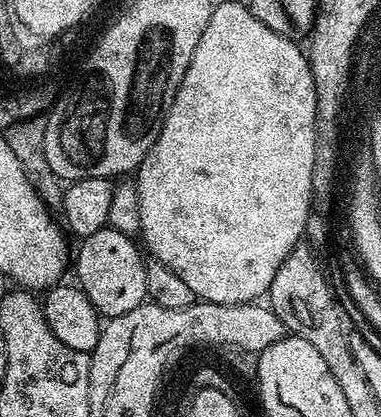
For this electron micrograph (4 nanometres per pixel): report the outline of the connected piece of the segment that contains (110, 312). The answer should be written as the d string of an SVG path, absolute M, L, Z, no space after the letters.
M104 228L93 232L93 236L82 239L78 243L79 255L73 258L73 274L77 279L79 289L85 292L85 296L89 296L89 300L93 304L93 308L104 319L116 318L125 312L133 312L133 308L143 305L148 301L147 297L147 262L145 261L144 251L141 249L140 243L134 237L120 230L112 230Z

